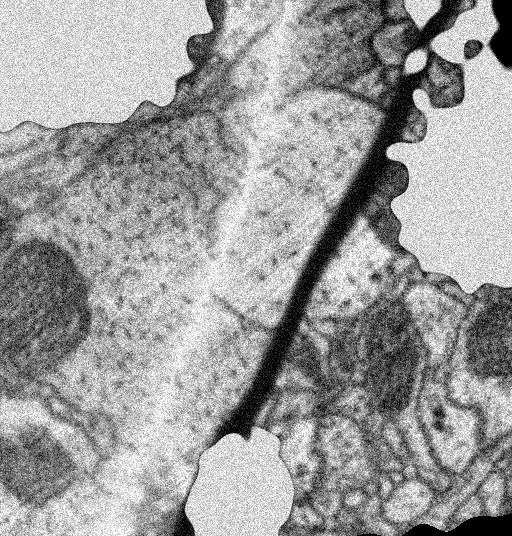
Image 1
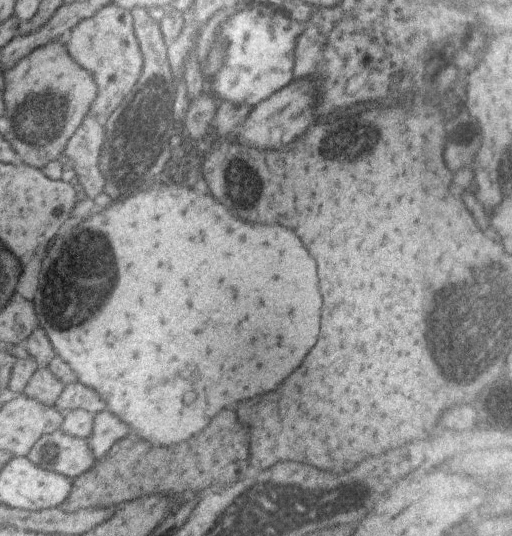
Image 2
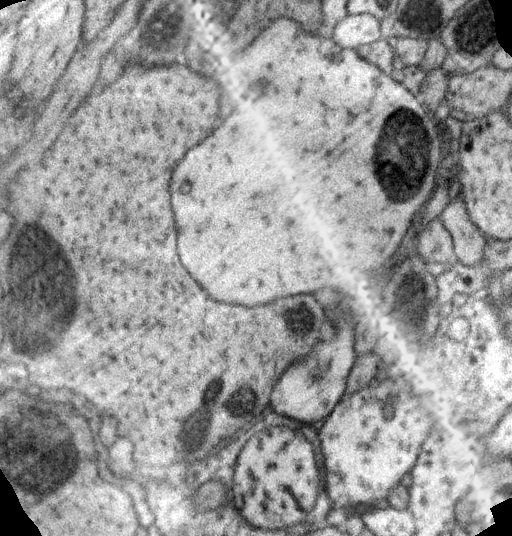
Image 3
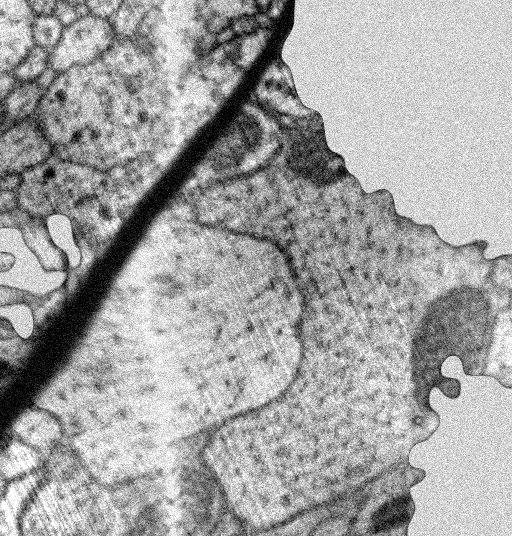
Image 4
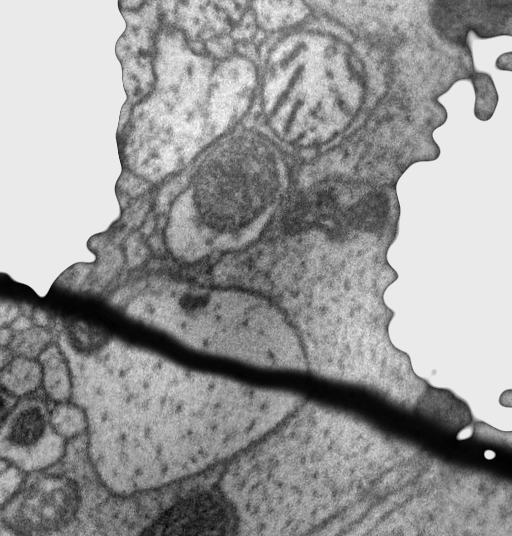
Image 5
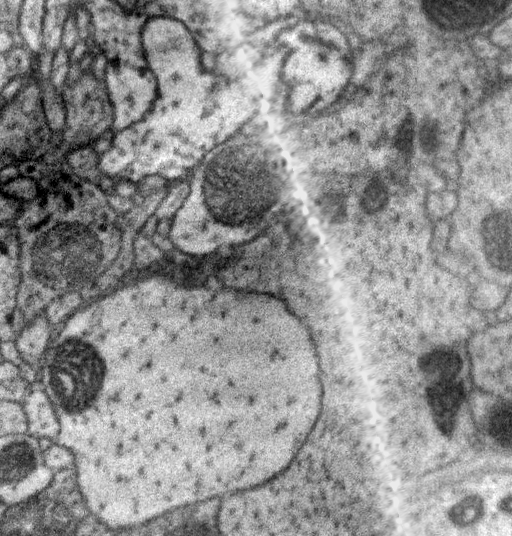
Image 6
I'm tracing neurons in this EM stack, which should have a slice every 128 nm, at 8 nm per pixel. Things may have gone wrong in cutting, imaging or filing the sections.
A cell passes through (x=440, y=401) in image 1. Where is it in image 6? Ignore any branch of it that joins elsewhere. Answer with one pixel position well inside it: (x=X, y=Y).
(x=18, y=133)

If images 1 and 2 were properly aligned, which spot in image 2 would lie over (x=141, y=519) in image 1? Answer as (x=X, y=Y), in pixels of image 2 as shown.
(x=461, y=69)

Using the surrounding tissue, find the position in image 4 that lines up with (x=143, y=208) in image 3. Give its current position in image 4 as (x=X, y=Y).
(x=319, y=362)

